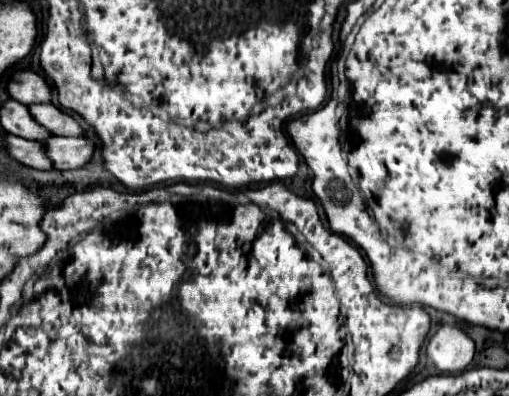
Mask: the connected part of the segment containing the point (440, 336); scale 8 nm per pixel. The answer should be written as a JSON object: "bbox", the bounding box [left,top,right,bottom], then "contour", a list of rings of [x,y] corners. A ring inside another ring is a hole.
{"bbox":[426,325,474,373],"contour":[[[442,325],[428,339],[426,355],[442,373],[462,373],[474,357],[474,341],[462,329]]]}

